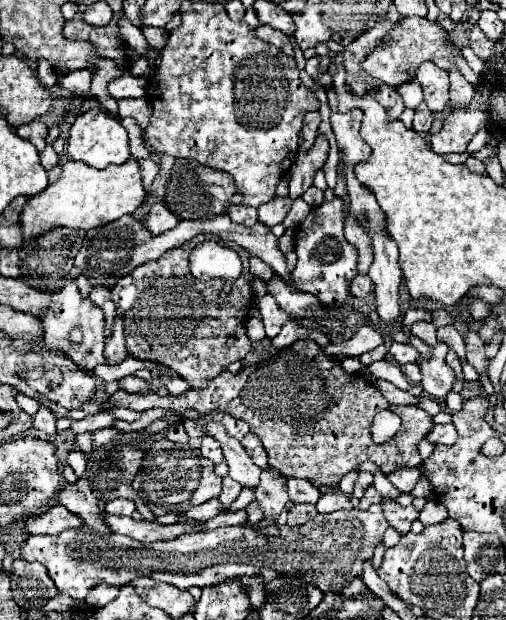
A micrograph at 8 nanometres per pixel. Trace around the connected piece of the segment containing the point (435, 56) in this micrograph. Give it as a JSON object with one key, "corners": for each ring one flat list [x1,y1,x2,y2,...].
{"corners":[[404,16,400,22,396,22,396,26,390,30,390,34,364,58,362,68,372,78,378,78,388,86,400,86,404,82,410,82,410,78,416,76,416,68,426,60,434,62,442,70,450,70,452,66,456,66,468,78,470,84,474,84,478,78,464,62,460,50,452,48,450,40,442,32,442,28,438,24,430,24,426,18,416,18,416,16]]}

